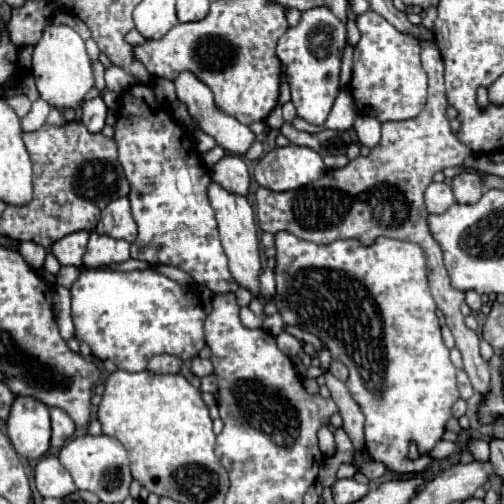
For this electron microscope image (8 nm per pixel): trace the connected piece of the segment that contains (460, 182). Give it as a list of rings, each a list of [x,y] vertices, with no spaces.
[[[462,171],[452,179],[452,191],[458,203],[476,203],[482,197],[482,179],[476,173]]]

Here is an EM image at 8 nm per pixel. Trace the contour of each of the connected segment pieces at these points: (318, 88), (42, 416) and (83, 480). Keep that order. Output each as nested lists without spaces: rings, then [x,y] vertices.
[[[324,7],[304,11],[300,23],[296,27],[290,27],[278,41],[276,55],[286,69],[288,85],[292,91],[292,103],[298,111],[298,117],[306,119],[312,125],[322,125],[326,121],[340,91],[340,61],[344,45],[344,23],[330,9]]]
[[[18,395],[6,419],[8,437],[18,455],[40,459],[50,449],[50,415],[48,407],[34,399]]]
[[[80,435],[80,437],[74,437],[72,441],[68,441],[60,449],[58,459],[72,475],[76,487],[96,493],[100,497],[100,501],[116,503],[116,501],[124,501],[128,497],[128,487],[130,487],[132,475],[130,475],[130,465],[128,465],[128,453],[118,439],[108,437],[108,435],[98,435],[98,437]]]

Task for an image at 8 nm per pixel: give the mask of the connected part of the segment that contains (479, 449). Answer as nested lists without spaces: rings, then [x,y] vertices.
[[[468,439],[468,449],[470,453],[476,457],[476,459],[488,459],[488,443],[482,441],[482,439]]]

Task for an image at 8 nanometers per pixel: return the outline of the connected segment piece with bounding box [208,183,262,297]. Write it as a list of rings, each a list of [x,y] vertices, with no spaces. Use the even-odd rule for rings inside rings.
[[[212,183],[208,187],[208,197],[210,197],[210,205],[216,213],[220,243],[222,243],[222,249],[228,257],[230,273],[234,275],[234,279],[238,281],[240,287],[244,287],[252,293],[252,297],[260,297],[262,259],[260,259],[260,241],[258,241],[258,231],[256,231],[254,213],[252,213],[250,203],[244,197],[236,197],[234,193],[220,189],[220,185],[216,185],[216,183]]]

